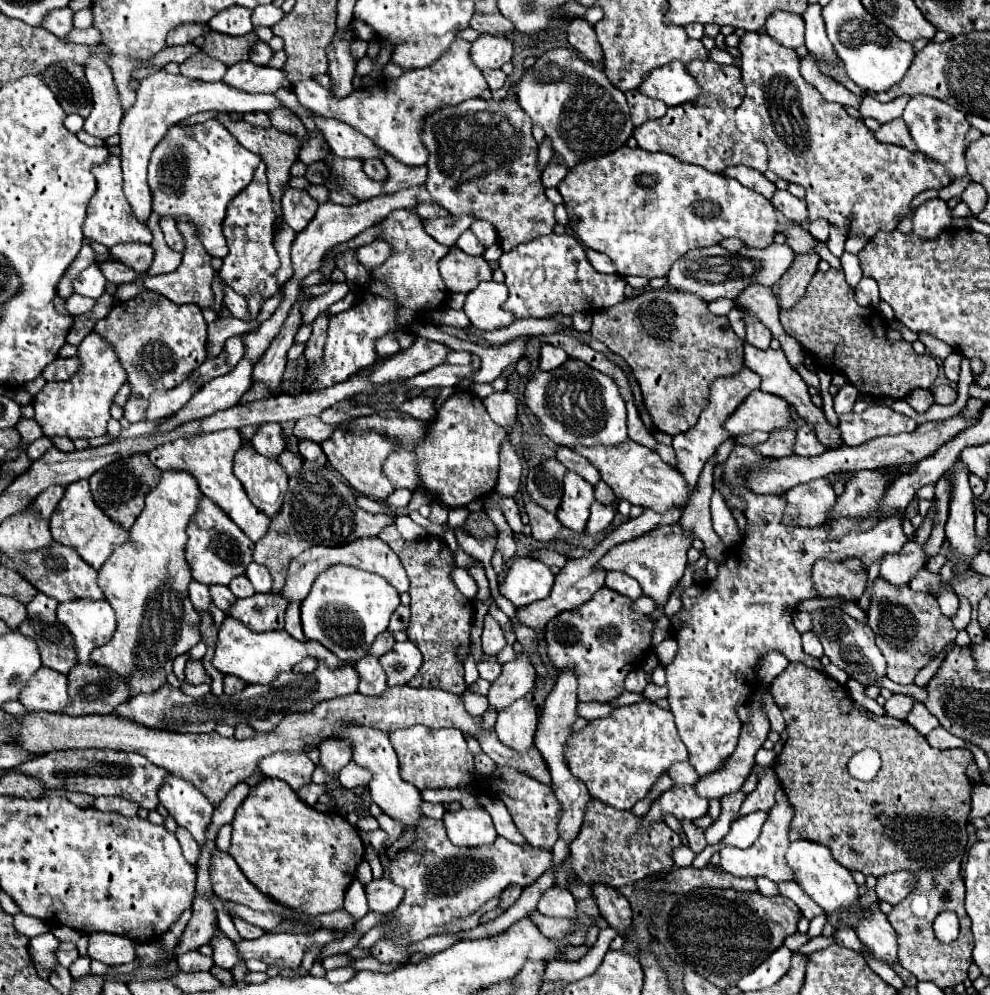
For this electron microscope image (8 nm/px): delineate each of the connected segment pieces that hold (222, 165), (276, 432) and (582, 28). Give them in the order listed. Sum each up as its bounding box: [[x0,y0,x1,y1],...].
[[148,121,260,259],[252,423,286,459],[564,17,604,63]]

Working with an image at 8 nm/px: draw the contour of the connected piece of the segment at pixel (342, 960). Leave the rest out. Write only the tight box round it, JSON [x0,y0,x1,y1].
[322,955,352,971]

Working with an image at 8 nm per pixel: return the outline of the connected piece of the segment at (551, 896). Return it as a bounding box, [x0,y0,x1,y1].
[538,885,578,919]

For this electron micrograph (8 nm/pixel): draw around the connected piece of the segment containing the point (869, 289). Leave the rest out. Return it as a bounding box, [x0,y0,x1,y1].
[856,276,880,307]

